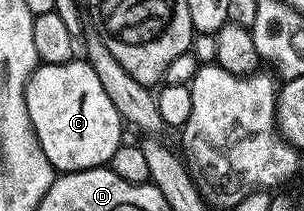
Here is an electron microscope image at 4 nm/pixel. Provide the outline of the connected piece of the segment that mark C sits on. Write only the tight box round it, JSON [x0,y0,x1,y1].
[24,61,120,172]

